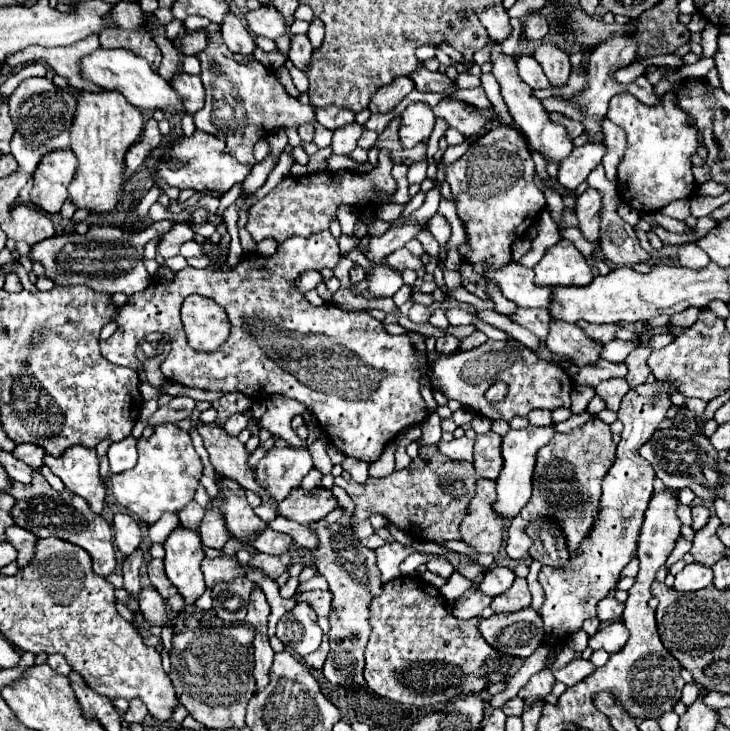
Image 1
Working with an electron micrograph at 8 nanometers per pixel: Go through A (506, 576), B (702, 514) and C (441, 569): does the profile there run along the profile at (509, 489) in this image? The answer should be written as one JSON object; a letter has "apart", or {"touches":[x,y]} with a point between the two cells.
{"A":"apart","B":"apart","C":"apart"}

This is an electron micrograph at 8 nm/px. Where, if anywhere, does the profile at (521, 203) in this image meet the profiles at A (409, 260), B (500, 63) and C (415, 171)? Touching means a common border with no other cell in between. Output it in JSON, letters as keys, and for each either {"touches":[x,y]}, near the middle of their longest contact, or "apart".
{"A":"apart","B":{"touches":[523,134]},"C":"apart"}

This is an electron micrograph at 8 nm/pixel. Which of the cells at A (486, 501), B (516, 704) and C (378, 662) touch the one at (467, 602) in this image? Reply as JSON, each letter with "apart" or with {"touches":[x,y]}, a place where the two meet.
{"A":"apart","B":"apart","C":{"touches":[464,618]}}

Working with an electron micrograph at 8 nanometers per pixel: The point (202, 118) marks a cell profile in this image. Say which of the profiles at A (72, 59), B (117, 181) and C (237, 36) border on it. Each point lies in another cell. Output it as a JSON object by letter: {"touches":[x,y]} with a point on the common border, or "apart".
{"A":"apart","B":"apart","C":{"touches":[229,48]}}

